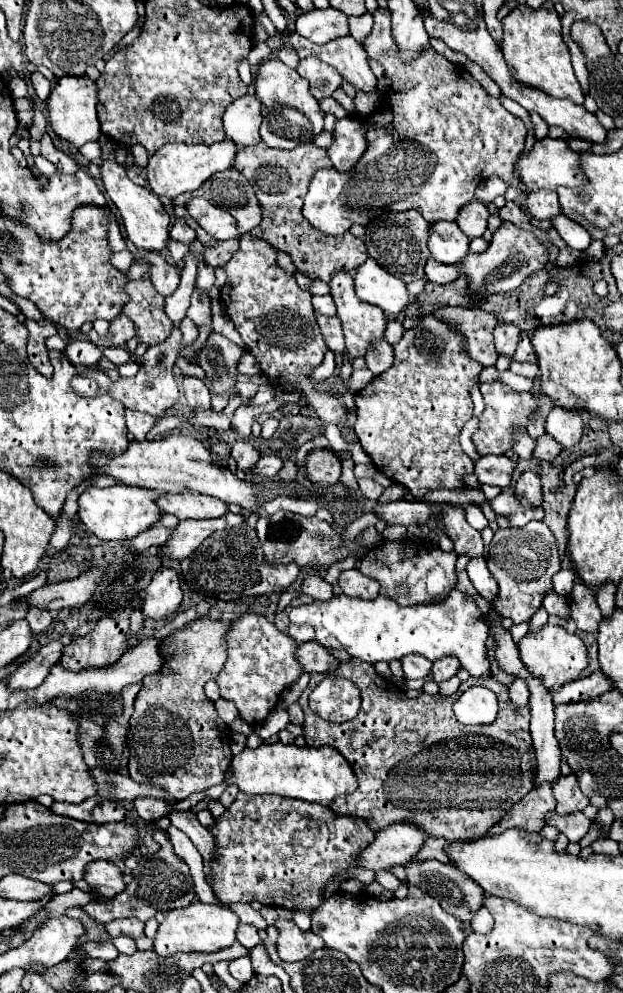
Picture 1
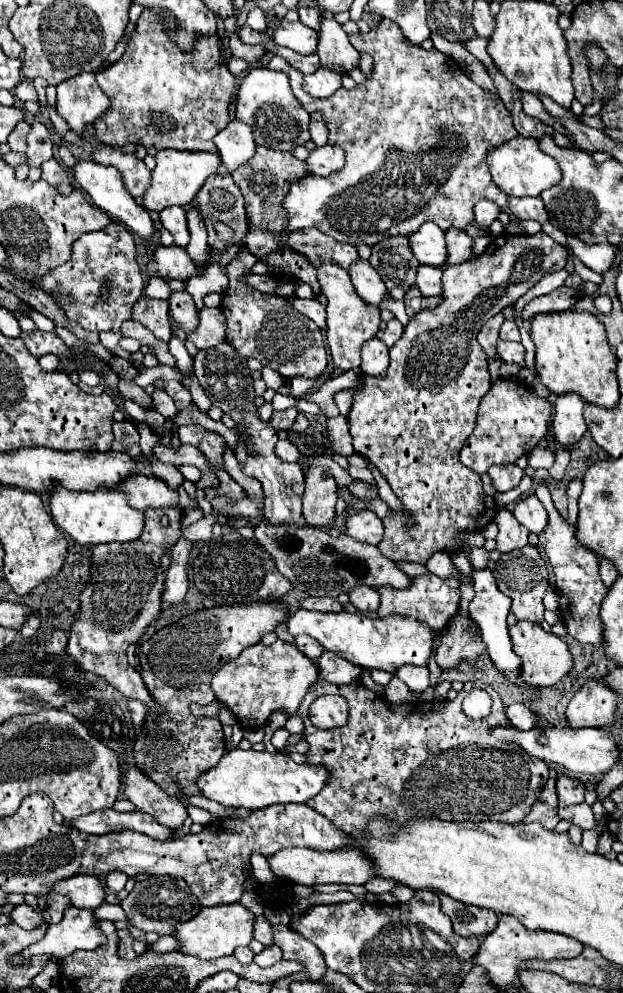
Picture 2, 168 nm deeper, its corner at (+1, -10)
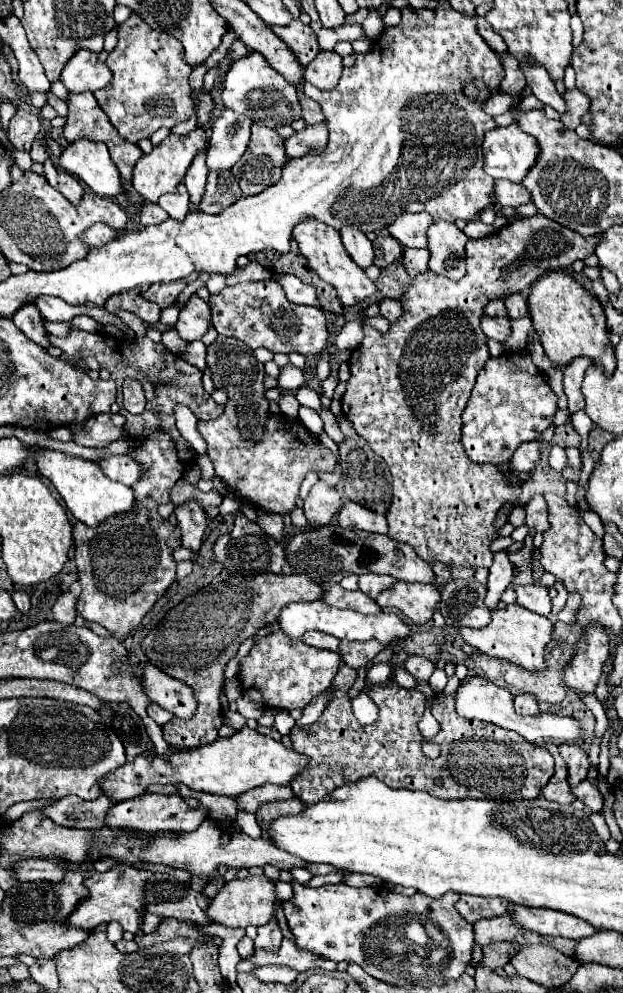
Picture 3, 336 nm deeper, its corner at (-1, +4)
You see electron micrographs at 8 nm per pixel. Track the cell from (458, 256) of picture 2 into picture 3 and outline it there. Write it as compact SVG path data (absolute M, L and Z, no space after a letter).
M435 221L429 231L429 269L443 273L453 281L465 275L465 245L467 235L453 223Z

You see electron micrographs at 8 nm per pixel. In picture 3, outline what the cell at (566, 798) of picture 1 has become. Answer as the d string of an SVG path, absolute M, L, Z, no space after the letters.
M559 745L559 753L567 763L567 771L569 771L569 785L575 787L579 785L583 779L587 779L587 771L589 771L589 757L587 753L577 747L577 745Z

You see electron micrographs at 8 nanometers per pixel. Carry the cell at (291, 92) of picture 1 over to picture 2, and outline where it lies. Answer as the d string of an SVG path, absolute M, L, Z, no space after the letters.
M255 67L241 79L235 95L235 119L251 125L257 145L273 147L277 151L291 151L311 139L309 113L301 107L301 103L297 103L289 77L267 67Z

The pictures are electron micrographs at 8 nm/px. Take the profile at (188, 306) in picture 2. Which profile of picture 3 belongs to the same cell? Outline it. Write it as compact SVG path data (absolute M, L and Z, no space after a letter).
M191 295L187 305L179 313L179 321L175 323L175 329L181 339L195 341L201 339L211 323L211 309L209 305L199 299L197 295Z

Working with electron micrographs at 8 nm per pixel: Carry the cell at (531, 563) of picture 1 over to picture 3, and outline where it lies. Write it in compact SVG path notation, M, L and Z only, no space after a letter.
M529 583L529 585L515 585L517 603L537 615L549 615L551 613L551 597L547 593L547 587L541 583Z

